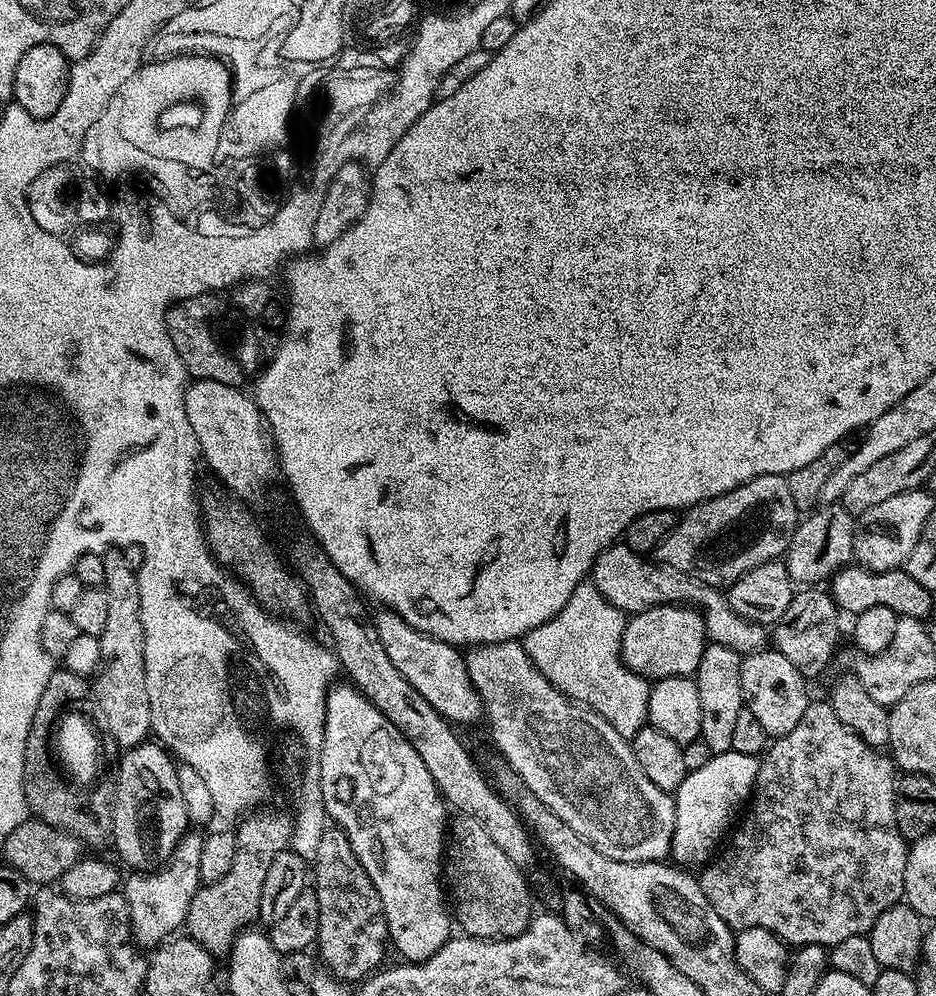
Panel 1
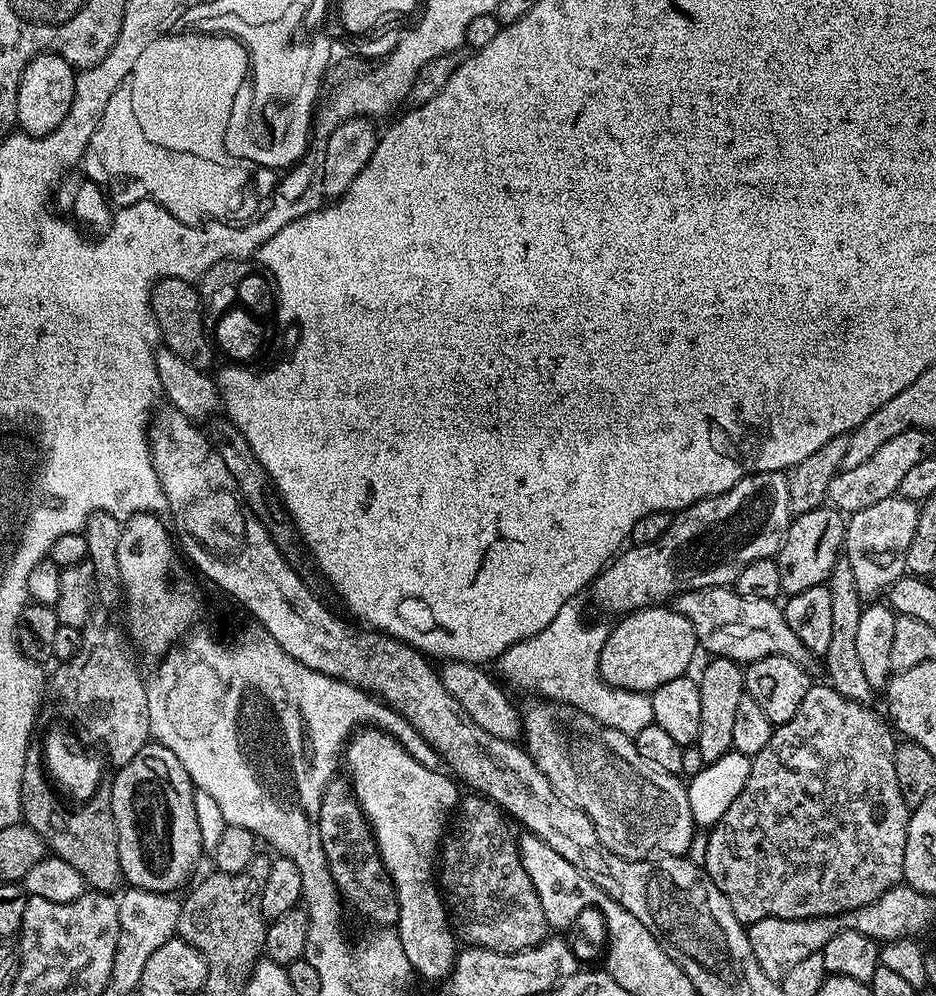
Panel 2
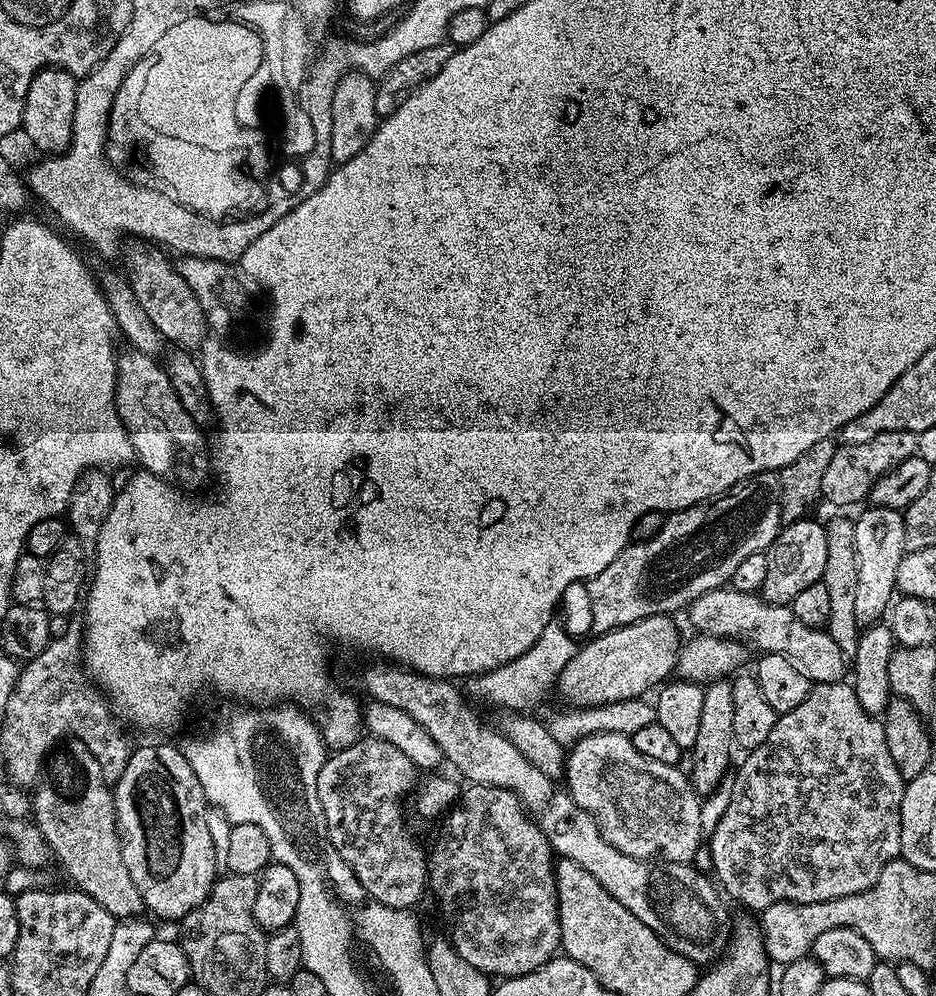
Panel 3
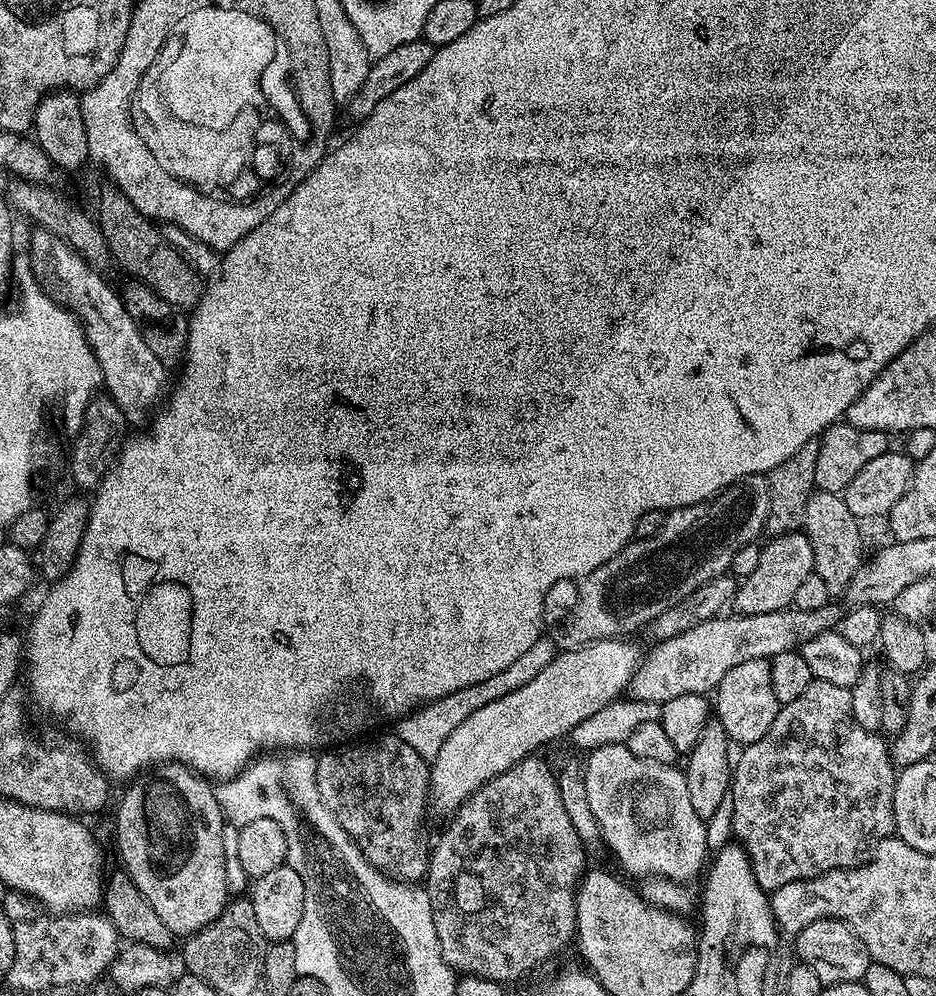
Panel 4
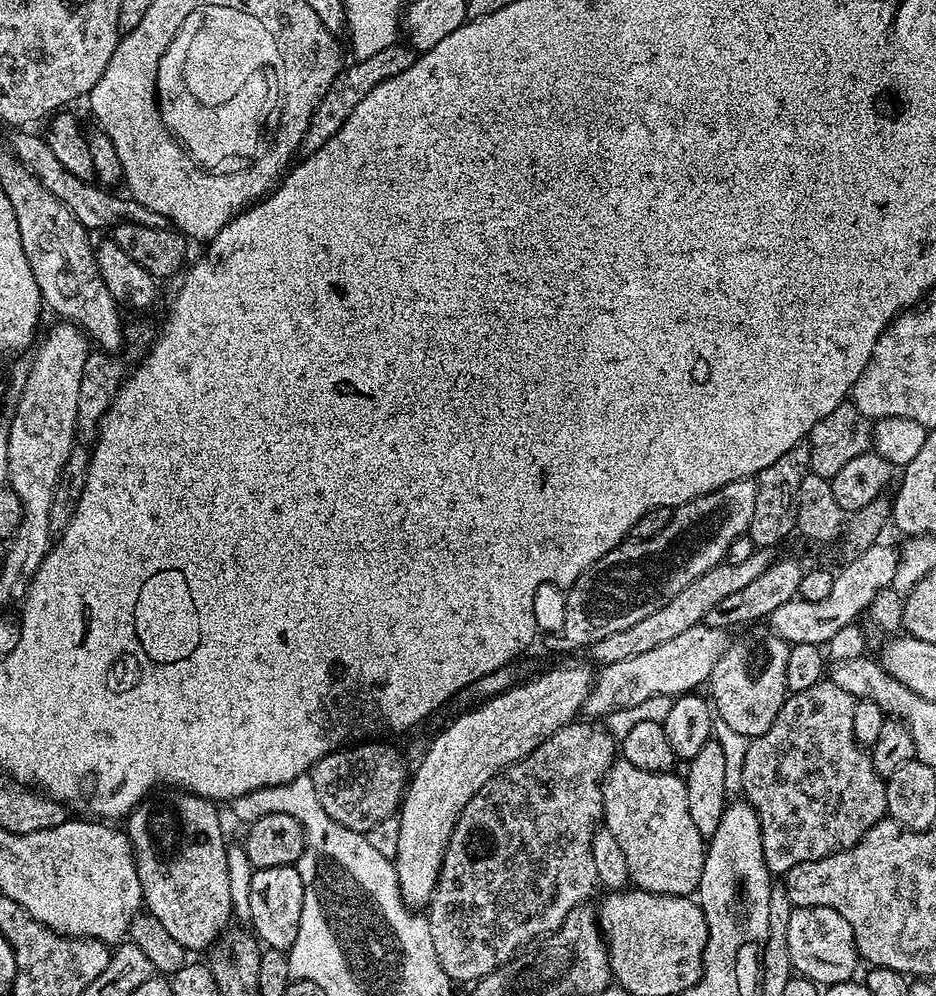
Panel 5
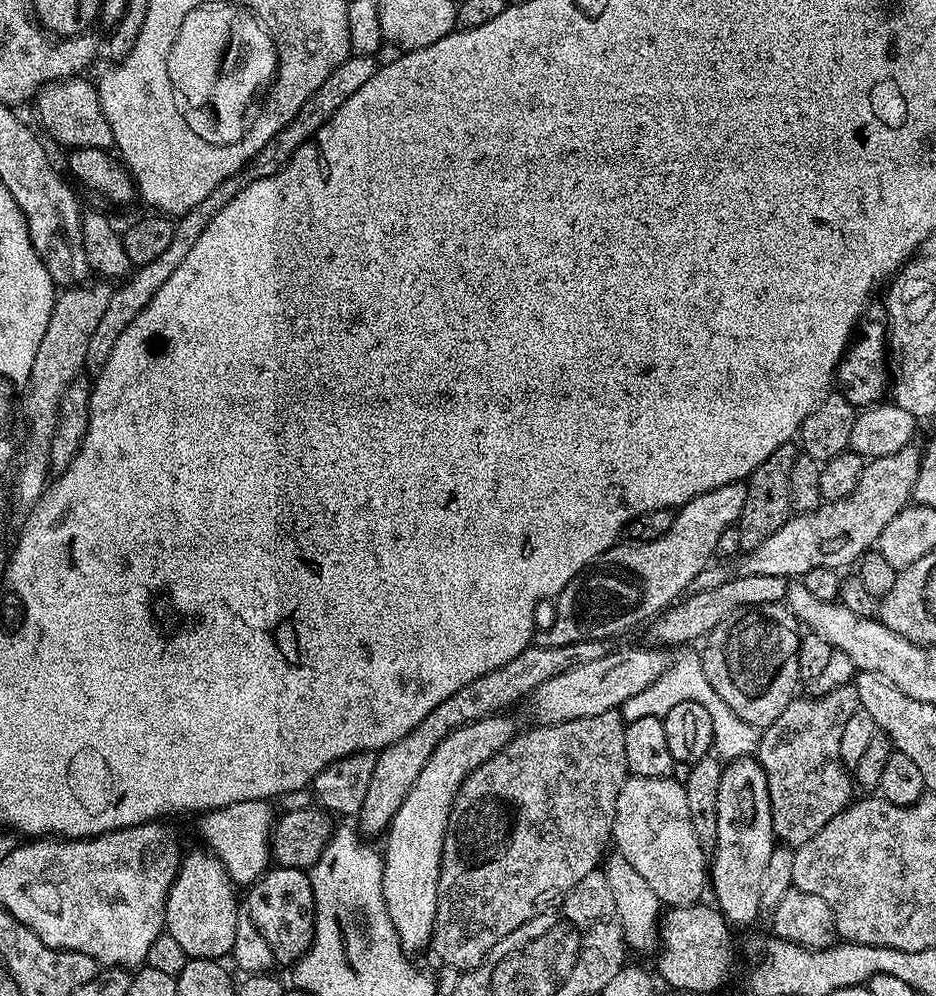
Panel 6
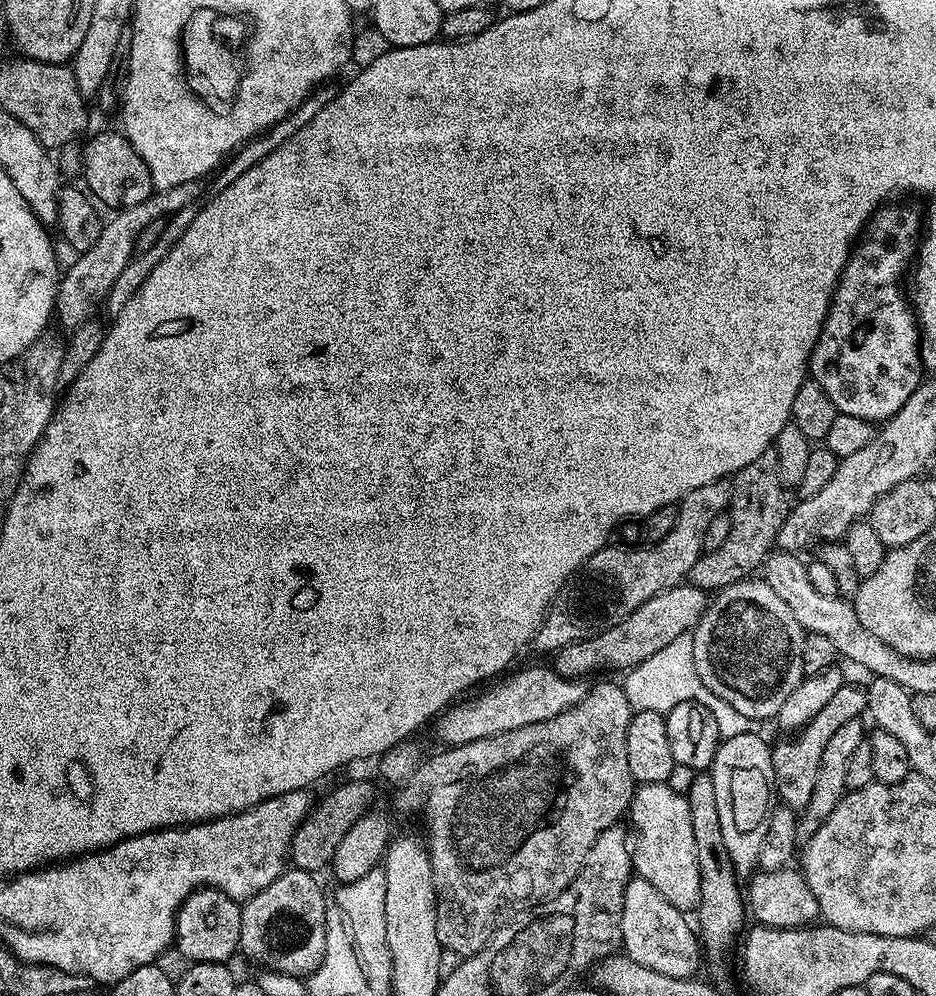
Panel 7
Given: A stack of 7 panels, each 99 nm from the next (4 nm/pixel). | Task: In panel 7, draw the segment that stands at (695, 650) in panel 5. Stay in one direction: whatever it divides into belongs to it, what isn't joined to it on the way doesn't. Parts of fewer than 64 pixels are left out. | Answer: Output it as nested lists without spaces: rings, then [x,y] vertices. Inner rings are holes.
[[[552,666],[524,668],[521,672],[515,672],[508,674],[513,676],[505,675],[503,679],[496,682],[501,684],[493,683],[491,685],[493,688],[489,692],[484,692],[473,700],[461,699],[445,708],[435,721],[436,736],[441,740],[441,745],[465,744],[490,738],[494,734],[506,734],[510,730],[518,730],[534,722],[546,722],[570,710],[578,702],[582,702],[582,698],[590,691],[589,685],[584,685],[587,683],[583,679],[571,680],[566,676],[560,676]]]

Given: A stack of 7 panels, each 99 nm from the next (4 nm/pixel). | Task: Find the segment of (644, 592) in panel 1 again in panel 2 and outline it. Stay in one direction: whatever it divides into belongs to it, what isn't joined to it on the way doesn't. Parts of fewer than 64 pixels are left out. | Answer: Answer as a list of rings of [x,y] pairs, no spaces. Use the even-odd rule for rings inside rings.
[[[731,587],[703,588],[681,592],[675,597],[674,607],[682,618],[694,626],[696,643],[713,657],[724,656],[741,666],[753,664],[758,658],[788,656],[801,662],[809,659],[810,653],[798,642],[790,626],[786,626],[781,605],[770,600],[742,598]]]

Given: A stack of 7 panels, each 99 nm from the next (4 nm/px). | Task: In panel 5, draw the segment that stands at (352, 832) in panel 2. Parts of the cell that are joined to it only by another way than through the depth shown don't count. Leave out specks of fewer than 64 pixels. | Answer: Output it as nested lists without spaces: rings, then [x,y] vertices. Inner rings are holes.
[[[356,742],[351,746],[339,748],[336,752],[326,754],[310,770],[314,790],[318,794],[318,802],[322,802],[322,810],[334,818],[342,826],[355,832],[371,833],[371,828],[379,826],[383,820],[397,815],[400,801],[404,799],[404,790],[410,779],[410,764],[404,761],[404,756],[388,742]]]

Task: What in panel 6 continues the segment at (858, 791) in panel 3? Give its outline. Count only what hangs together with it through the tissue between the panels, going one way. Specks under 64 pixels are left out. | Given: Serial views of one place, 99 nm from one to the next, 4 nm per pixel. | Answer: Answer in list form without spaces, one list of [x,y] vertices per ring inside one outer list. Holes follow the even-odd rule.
[[[855,683],[843,684],[812,700],[800,699],[793,698],[786,710],[761,731],[760,746],[754,753],[766,774],[766,786],[770,790],[772,831],[784,846],[810,842],[830,818],[854,800],[854,776],[840,759],[840,751],[842,730],[850,714],[860,708]]]

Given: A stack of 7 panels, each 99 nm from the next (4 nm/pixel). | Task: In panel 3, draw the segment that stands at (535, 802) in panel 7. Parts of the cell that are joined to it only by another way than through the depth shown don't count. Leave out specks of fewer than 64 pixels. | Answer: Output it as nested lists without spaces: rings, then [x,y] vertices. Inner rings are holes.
[[[468,784],[467,787],[461,791],[454,807],[443,817],[444,825],[440,828],[440,837],[436,840],[436,845],[433,846],[432,852],[430,848],[430,859],[428,860],[428,888],[436,895],[436,900],[440,903],[440,912],[444,915],[444,920],[448,923],[448,932],[446,932],[447,939],[451,940],[454,950],[458,950],[458,954],[462,958],[466,958],[466,962],[470,962],[470,966],[474,966],[479,972],[483,972],[489,978],[507,978],[510,976],[524,976],[528,972],[532,972],[536,968],[541,968],[547,960],[552,959],[557,955],[560,948],[560,923],[558,922],[558,898],[556,897],[556,865],[554,863],[554,853],[552,846],[546,834],[540,830],[540,827],[532,821],[532,817],[527,815],[524,811],[524,805],[520,803],[520,798],[515,796],[510,790],[505,788],[491,788],[485,784]]]

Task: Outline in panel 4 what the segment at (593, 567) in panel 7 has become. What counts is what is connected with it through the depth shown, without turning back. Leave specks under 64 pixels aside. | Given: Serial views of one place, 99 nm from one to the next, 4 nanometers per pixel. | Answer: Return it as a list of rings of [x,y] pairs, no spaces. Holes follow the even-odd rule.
[[[767,475],[747,476],[737,484],[731,484],[727,490],[704,500],[701,504],[691,504],[685,508],[673,508],[667,513],[662,530],[654,534],[654,538],[645,540],[633,539],[610,562],[598,566],[588,576],[579,581],[580,593],[576,596],[576,605],[572,608],[572,621],[568,624],[564,636],[555,637],[556,647],[560,650],[579,648],[593,644],[599,640],[615,640],[627,637],[628,632],[643,629],[662,610],[670,610],[682,598],[694,594],[698,586],[710,582],[714,578],[725,575],[734,562],[734,554],[742,550],[742,546],[757,543],[761,538],[760,531],[765,531],[770,514],[770,486]]]

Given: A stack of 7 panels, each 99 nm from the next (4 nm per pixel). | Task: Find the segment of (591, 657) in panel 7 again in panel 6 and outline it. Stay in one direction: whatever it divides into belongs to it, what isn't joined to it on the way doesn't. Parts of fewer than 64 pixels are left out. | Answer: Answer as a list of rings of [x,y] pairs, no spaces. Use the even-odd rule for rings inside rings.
[[[774,574],[733,575],[732,579],[714,590],[692,592],[685,595],[679,602],[665,608],[647,625],[647,628],[649,627],[647,643],[668,649],[675,644],[691,645],[688,644],[691,640],[703,641],[712,633],[714,626],[718,626],[718,622],[722,622],[742,608],[750,608],[757,604],[781,603],[788,595],[788,585],[789,581],[785,577]]]

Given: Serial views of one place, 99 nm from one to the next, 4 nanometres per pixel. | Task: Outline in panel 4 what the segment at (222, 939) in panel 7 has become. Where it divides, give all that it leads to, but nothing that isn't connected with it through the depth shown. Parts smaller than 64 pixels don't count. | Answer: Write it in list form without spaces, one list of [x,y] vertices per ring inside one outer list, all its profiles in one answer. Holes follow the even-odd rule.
[[[165,762],[139,773],[125,788],[128,789],[116,812],[116,848],[124,863],[123,871],[142,890],[146,902],[154,906],[173,937],[187,938],[214,922],[230,899],[222,854],[222,830],[226,821],[216,801],[215,787],[186,765]]]

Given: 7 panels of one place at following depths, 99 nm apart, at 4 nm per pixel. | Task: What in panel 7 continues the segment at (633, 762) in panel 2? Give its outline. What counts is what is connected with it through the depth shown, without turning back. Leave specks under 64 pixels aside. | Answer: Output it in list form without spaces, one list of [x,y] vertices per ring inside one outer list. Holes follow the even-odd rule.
[[[671,783],[642,784],[633,791],[630,817],[636,823],[636,836],[631,841],[632,866],[666,902],[681,910],[695,909],[700,902],[700,867],[690,826],[690,806],[683,791],[675,792]]]

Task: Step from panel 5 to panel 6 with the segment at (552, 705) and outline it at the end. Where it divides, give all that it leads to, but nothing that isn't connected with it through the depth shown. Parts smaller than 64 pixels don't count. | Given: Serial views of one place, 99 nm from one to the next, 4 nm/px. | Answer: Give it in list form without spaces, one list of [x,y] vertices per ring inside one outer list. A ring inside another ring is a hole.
[[[495,714],[455,728],[432,751],[430,762],[422,766],[418,782],[410,794],[406,794],[402,806],[398,806],[398,814],[394,814],[388,826],[388,841],[382,847],[382,894],[390,922],[394,922],[400,944],[409,954],[427,949],[432,943],[432,931],[436,925],[436,887],[440,881],[444,839],[458,790],[474,769],[505,748],[517,732],[518,727],[508,714]]]

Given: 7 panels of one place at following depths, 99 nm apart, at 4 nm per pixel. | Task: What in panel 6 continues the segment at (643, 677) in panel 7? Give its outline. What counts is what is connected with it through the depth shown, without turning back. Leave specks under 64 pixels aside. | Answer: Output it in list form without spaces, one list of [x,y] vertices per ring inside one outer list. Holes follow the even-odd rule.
[[[692,650],[681,651],[684,653],[674,660],[674,666],[665,668],[659,678],[650,682],[650,686],[646,686],[638,694],[634,694],[634,698],[626,698],[626,702],[618,709],[620,715],[624,717],[625,721],[650,718],[651,716],[662,718],[666,714],[670,714],[670,710],[674,706],[679,706],[681,702],[698,702],[702,706],[706,706],[712,719],[712,725],[716,731],[714,752],[721,761],[727,762],[753,755],[760,746],[761,729],[755,728],[750,722],[742,722],[742,718],[738,718],[738,714],[734,714],[734,710],[730,710],[730,706],[726,706],[726,702],[722,702],[722,698],[718,698],[718,690],[714,690],[714,686],[710,686],[710,681],[706,678],[706,670],[702,670],[700,656],[688,651]]]

